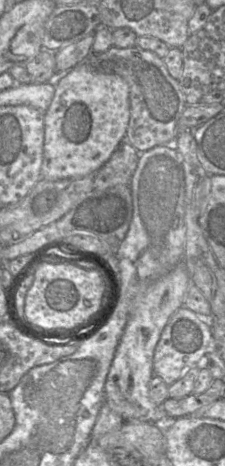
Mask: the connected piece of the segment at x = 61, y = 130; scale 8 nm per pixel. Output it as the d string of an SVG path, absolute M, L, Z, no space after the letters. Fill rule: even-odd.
M80 63L58 77L55 95L44 118L41 179L56 181L95 174L125 140L130 119L129 86L119 75L99 73L86 63Z

